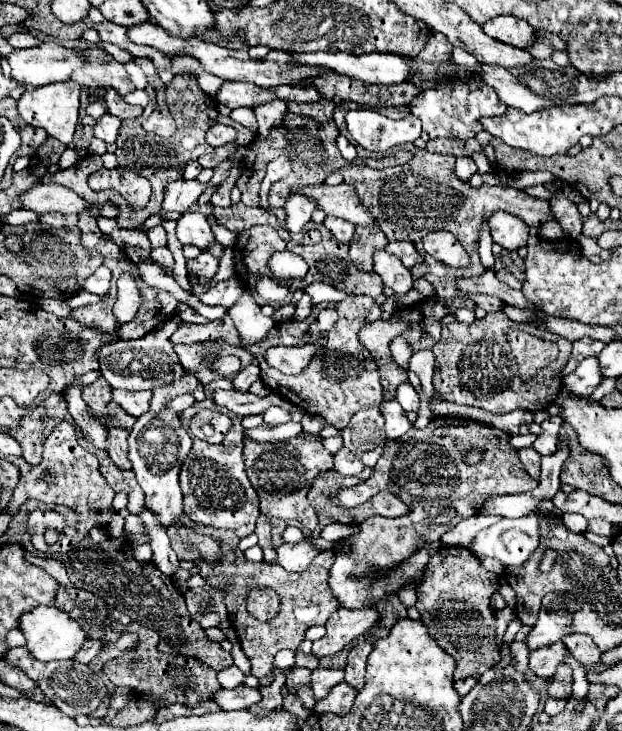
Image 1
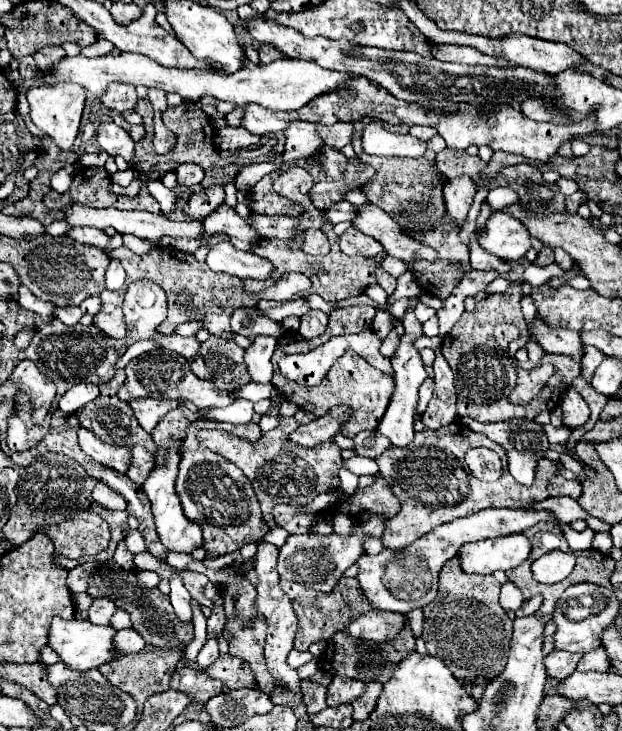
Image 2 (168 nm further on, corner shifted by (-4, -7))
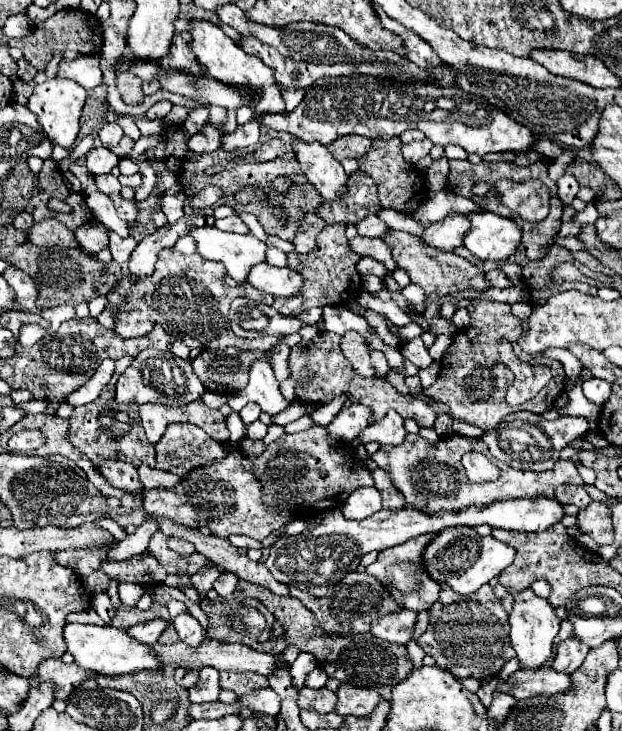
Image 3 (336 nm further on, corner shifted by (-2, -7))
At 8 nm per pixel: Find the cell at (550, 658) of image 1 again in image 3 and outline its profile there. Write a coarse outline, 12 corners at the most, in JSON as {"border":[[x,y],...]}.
{"border":[[568,638],[556,648],[552,668],[572,674],[584,662],[586,644]]}

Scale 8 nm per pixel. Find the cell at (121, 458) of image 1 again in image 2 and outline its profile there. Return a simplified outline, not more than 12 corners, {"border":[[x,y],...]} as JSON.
{"border":[[134,446],[134,462],[128,478],[142,486],[156,460],[142,446]]}

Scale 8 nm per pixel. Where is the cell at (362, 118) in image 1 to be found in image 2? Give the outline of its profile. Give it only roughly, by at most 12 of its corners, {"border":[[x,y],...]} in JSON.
{"border":[[370,122],[362,136],[366,154],[420,158],[426,142]]}

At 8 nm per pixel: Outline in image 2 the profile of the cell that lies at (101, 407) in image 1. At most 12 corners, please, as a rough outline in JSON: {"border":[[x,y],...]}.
{"border":[[118,370],[100,396],[76,412],[82,428],[114,446],[140,444],[156,454],[150,434],[120,402]]}

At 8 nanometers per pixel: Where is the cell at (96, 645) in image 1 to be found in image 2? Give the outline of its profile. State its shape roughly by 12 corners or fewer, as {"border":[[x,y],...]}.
{"border":[[134,628],[118,630],[116,646],[126,654],[142,650],[144,638]]}

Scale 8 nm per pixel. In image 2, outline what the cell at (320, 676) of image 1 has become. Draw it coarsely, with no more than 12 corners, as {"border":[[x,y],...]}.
{"border":[[336,676],[328,686],[328,706],[352,704],[366,690],[360,680]]}

